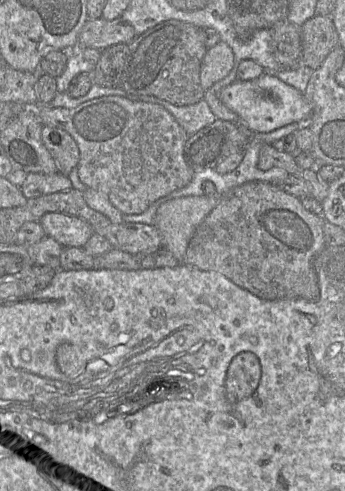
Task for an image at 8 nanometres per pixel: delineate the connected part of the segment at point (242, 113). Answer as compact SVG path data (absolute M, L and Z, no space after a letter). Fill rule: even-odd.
M266 72L249 81L237 79L222 89L220 98L222 103L236 113L239 120L254 133L270 132L294 122L307 122L312 113L312 106L303 93Z

